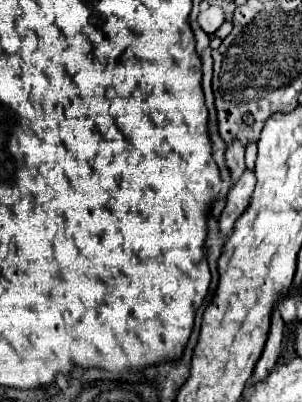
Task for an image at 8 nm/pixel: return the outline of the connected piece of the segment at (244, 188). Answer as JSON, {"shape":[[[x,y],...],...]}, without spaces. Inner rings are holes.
{"shape":[[[245,169],[241,179],[231,187],[231,191],[227,195],[227,205],[225,205],[223,215],[219,219],[219,229],[221,229],[223,235],[229,235],[233,231],[235,221],[239,219],[239,215],[249,205],[253,189],[255,189],[255,171]]]}

